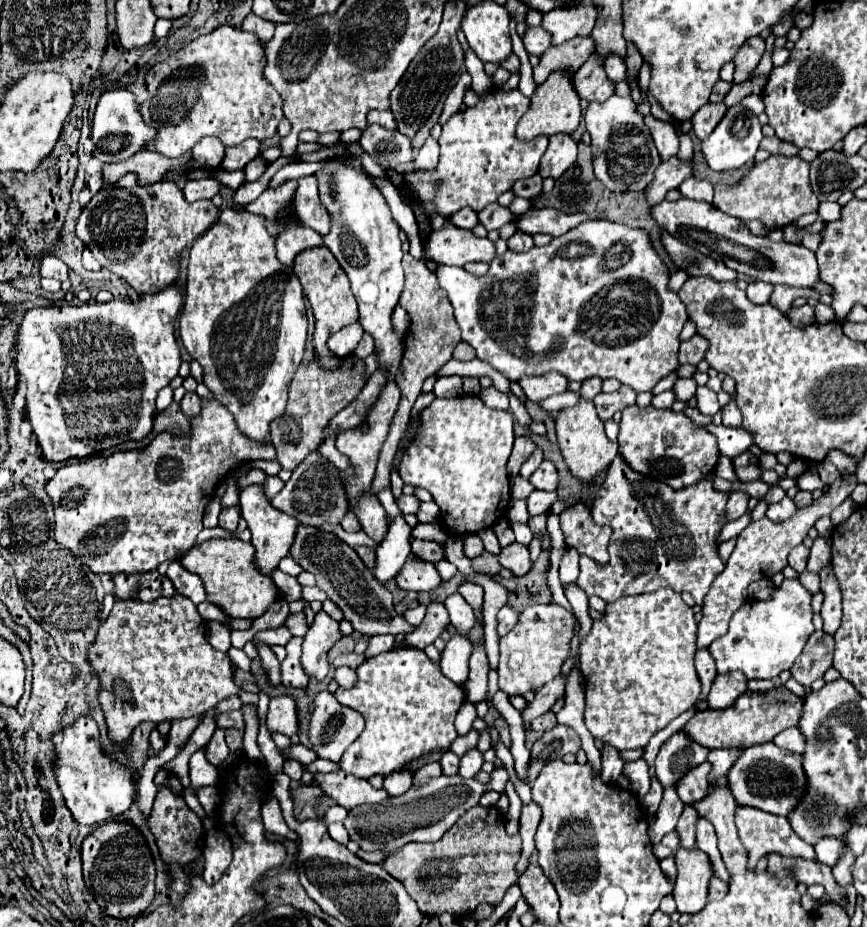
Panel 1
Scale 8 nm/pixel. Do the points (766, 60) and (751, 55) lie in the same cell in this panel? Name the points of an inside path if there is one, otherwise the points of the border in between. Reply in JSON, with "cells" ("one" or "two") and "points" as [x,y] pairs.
{"cells":"two","points":[[748,80],[748,78],[752,75],[752,72],[758,66],[766,50]]}

